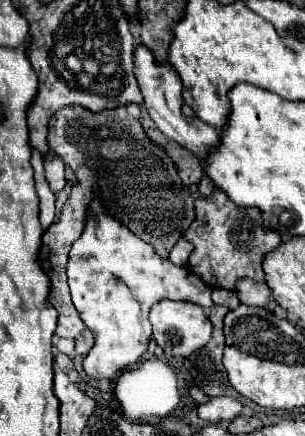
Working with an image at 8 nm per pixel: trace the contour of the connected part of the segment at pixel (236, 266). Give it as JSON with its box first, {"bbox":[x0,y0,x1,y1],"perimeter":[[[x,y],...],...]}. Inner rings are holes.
{"bbox":[184,188,282,290],"perimeter":[[[214,188],[214,194],[210,198],[196,200],[196,220],[184,232],[184,236],[194,244],[194,252],[188,258],[188,268],[212,288],[234,290],[240,278],[252,278],[256,282],[264,282],[262,260],[270,250],[282,244],[282,238],[274,230],[264,230],[262,232],[264,236],[254,234],[260,226],[262,220],[256,208],[240,208],[234,202],[230,202],[230,198],[222,190]],[[244,220],[248,220],[248,226],[252,224],[252,228],[248,228],[248,236],[252,234],[256,240],[240,238],[242,232],[238,232],[238,228],[244,230]]]}

